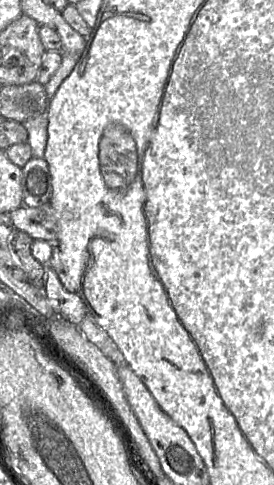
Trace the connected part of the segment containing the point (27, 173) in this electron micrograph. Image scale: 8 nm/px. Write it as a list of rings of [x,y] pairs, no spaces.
[[[32,157],[22,168],[23,206],[38,207],[50,202],[52,181],[44,158]]]

